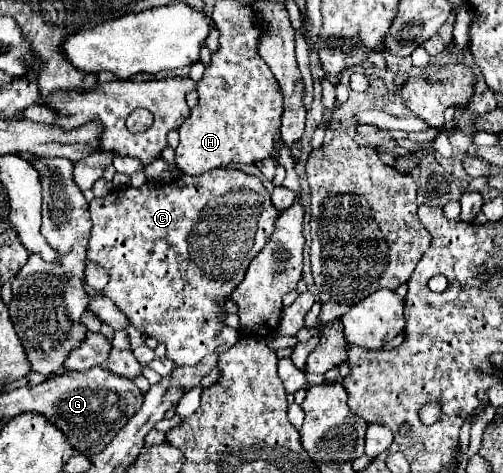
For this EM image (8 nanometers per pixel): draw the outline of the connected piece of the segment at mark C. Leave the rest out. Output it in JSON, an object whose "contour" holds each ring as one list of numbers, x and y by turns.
{"contour":[[212,168,200,176,182,174,168,184,146,182,140,188,128,186,104,198,94,198,90,216,94,226,88,242,88,260,98,262,110,274,104,294,128,316,136,330,166,344,166,356,176,366,196,366,206,354,222,354,238,342,240,336,224,326,218,316,224,312,220,308,222,302,240,284,248,264,274,232,278,210,272,206,260,178,234,168]]}

